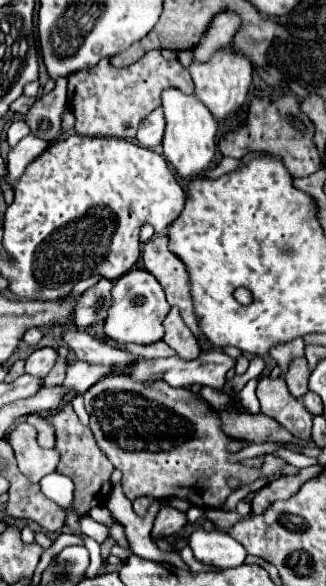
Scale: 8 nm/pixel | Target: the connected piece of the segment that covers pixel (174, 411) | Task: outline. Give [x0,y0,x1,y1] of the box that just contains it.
[64,332,286,508]

